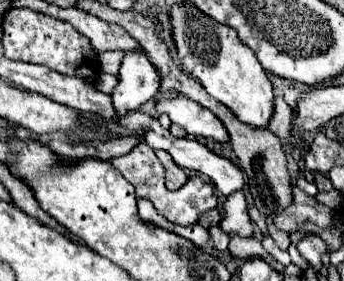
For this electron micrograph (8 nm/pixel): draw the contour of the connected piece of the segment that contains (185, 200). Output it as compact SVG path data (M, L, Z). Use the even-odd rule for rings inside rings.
M139 143L131 153L123 155L123 157L117 157L117 159L113 159L111 163L113 163L113 165L121 171L121 175L135 187L137 197L149 199L149 201L157 207L157 211L159 211L161 215L165 215L169 221L173 221L173 223L177 223L177 225L193 225L193 223L197 223L199 213L217 207L217 197L213 195L211 185L207 185L207 183L205 183L203 179L199 179L199 177L189 179L189 181L187 181L181 189L177 189L177 191L169 191L169 189L163 185L163 165L159 163L155 151L153 151L149 145L145 145L145 143Z

